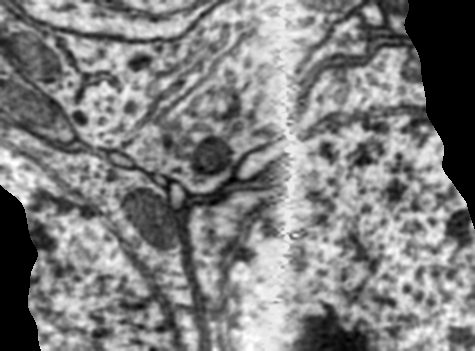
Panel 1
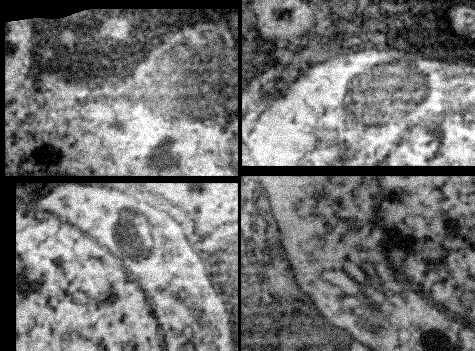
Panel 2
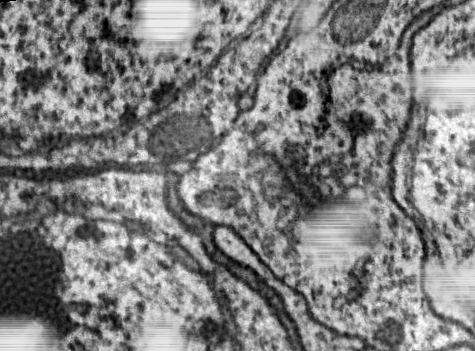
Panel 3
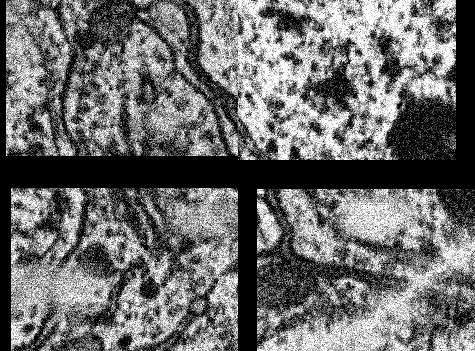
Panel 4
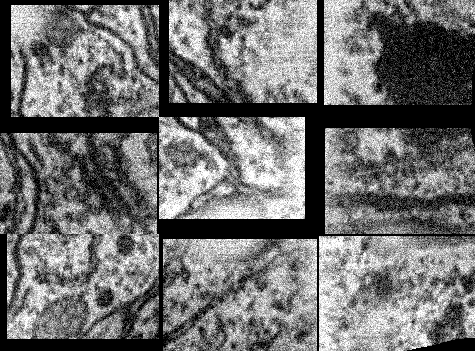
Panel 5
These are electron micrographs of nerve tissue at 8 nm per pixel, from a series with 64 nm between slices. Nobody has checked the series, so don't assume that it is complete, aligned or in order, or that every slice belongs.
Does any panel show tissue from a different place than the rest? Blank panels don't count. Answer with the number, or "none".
2

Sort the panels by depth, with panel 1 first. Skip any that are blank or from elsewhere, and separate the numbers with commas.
1, 4, 5, 3

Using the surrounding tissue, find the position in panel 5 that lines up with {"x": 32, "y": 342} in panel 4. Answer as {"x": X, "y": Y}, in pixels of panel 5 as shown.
{"x": 13, "y": 308}

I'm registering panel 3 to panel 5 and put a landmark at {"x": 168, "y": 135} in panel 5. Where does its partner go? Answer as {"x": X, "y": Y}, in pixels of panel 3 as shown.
{"x": 247, "y": 214}

